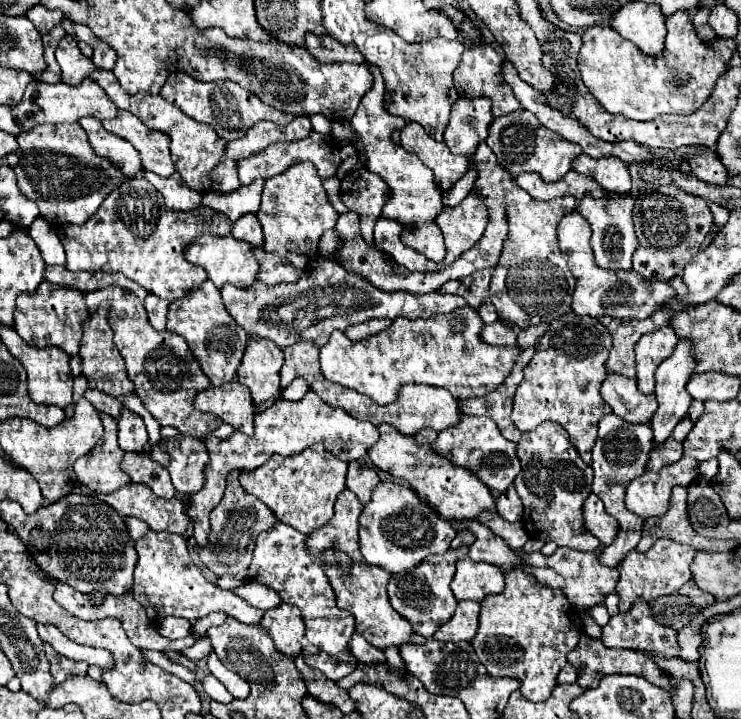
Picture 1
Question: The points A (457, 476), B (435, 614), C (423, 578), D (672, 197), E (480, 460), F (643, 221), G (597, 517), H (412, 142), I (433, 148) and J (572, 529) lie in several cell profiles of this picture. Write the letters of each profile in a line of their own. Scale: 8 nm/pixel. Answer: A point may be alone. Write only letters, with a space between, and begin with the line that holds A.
A
B C
D F
E
G
H I
J

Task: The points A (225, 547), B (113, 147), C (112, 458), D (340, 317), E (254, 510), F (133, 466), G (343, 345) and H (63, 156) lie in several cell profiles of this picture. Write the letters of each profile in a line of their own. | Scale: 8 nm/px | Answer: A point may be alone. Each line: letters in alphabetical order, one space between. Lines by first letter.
A E
B
C
D
F
G
H

